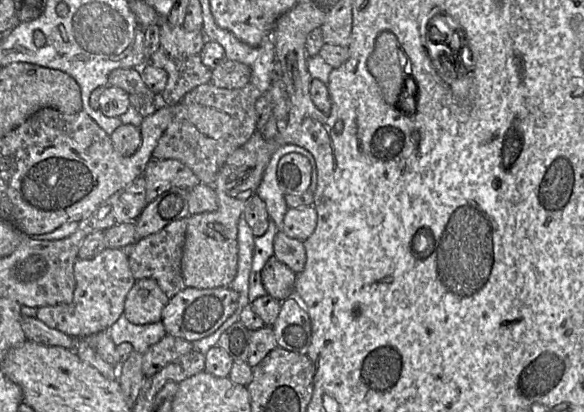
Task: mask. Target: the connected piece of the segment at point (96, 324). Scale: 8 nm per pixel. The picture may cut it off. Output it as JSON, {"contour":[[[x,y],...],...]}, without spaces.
{"contour":[[[105,248],[90,260],[78,257],[74,277],[76,287],[72,302],[39,307],[35,317],[74,339],[107,331],[123,315],[126,296],[137,281],[130,270],[127,251]]]}

